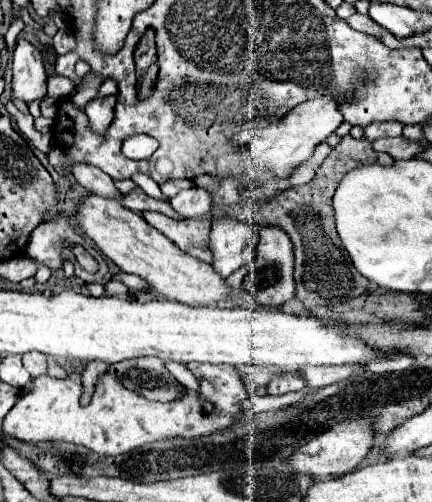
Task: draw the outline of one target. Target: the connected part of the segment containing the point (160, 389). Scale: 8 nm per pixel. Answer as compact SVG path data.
M153 357L145 359L129 359L121 361L117 365L109 365L107 373L121 377L123 385L147 401L161 401L161 403L171 403L177 399L183 399L187 391L183 385L167 371L165 363Z

